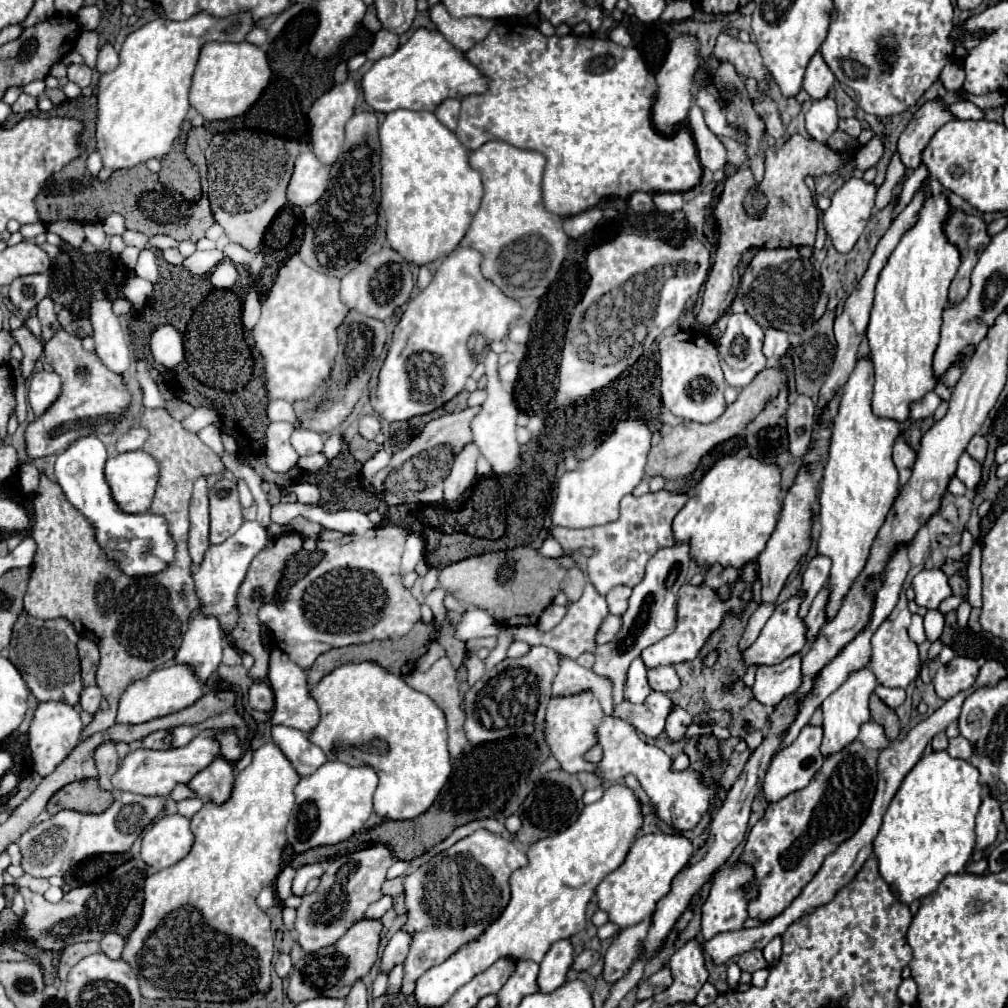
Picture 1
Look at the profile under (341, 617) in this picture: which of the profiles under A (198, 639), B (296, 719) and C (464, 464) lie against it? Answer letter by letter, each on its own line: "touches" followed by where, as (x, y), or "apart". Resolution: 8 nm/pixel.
A: apart
B: touches (289, 657)
C: apart

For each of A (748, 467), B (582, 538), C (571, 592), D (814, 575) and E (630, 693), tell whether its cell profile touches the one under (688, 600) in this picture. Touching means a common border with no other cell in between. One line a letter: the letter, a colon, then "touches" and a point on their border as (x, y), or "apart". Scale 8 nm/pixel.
A: touches (723, 566)
B: apart
C: apart
D: apart
E: touches (644, 662)

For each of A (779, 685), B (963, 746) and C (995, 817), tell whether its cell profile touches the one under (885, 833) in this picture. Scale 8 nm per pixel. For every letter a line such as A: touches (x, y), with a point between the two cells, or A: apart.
A: apart
B: touches (956, 757)
C: touches (975, 819)

